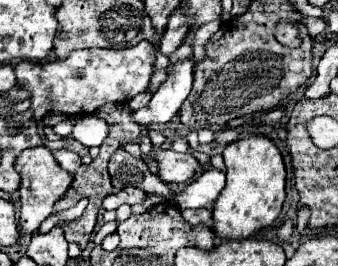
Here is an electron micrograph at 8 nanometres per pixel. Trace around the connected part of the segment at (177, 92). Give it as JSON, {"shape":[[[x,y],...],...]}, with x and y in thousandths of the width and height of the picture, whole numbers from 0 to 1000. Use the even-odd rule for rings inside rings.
{"shape":[[[568,218],[521,241],[509,271],[497,263],[497,301],[473,316],[438,398],[385,421],[391,451],[438,489],[497,466],[515,444],[515,429],[527,429],[538,383],[568,338],[568,271]]]}

